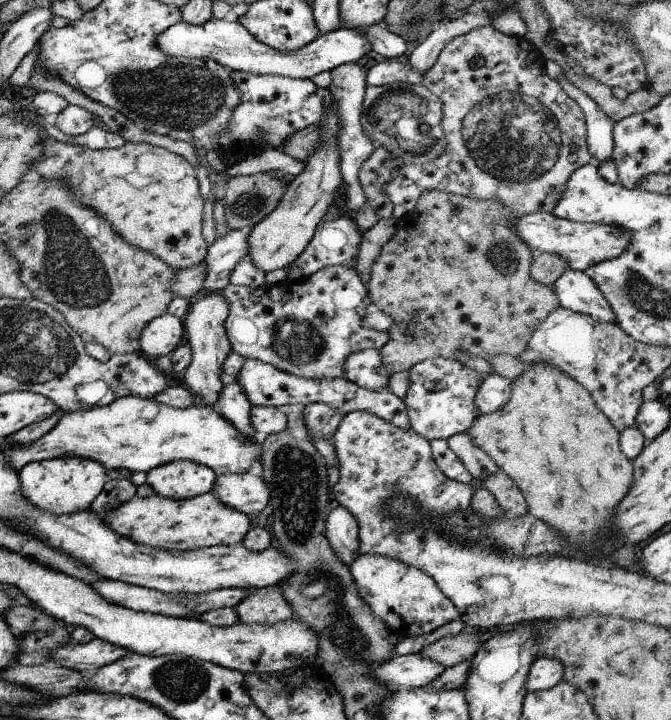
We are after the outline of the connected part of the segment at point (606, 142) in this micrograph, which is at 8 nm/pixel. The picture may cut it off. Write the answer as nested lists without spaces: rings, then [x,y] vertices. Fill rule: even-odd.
[[[566,78],[558,81],[566,94],[573,98],[584,111],[587,124],[587,145],[594,162],[604,162],[611,158],[614,148],[613,124],[611,118],[585,92],[576,88]]]

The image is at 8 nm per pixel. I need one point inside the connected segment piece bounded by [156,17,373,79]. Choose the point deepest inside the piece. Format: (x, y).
(228, 43)

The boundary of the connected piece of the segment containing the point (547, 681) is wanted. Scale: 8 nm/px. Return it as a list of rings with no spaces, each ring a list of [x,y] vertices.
[[[546,655],[538,656],[531,664],[526,688],[528,691],[546,690],[563,680],[564,669],[562,663]]]

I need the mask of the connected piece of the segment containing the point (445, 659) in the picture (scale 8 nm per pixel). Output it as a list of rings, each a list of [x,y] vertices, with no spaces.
[[[460,632],[457,635],[442,637],[431,645],[425,646],[420,654],[448,668],[470,661],[478,652],[482,642],[483,639],[476,633]]]

